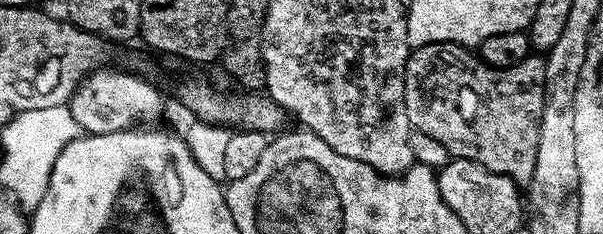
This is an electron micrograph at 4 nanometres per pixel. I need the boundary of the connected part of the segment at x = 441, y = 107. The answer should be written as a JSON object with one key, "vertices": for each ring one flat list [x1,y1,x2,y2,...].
{"vertices":[[424,44,420,48,412,48,406,62,406,74,404,75,404,105,408,120,415,131,422,134,430,134,430,138,442,142,446,146,449,157,457,160,469,160,478,162,478,166,486,166,486,170,497,172,503,176,509,176,517,186,527,186,532,182,534,164,538,158,538,136,542,126,542,110,544,109,544,87,546,86,546,70,544,69,545,57,540,54,529,54,518,66,509,68,495,68,481,60,475,51,469,50,463,44]]}

